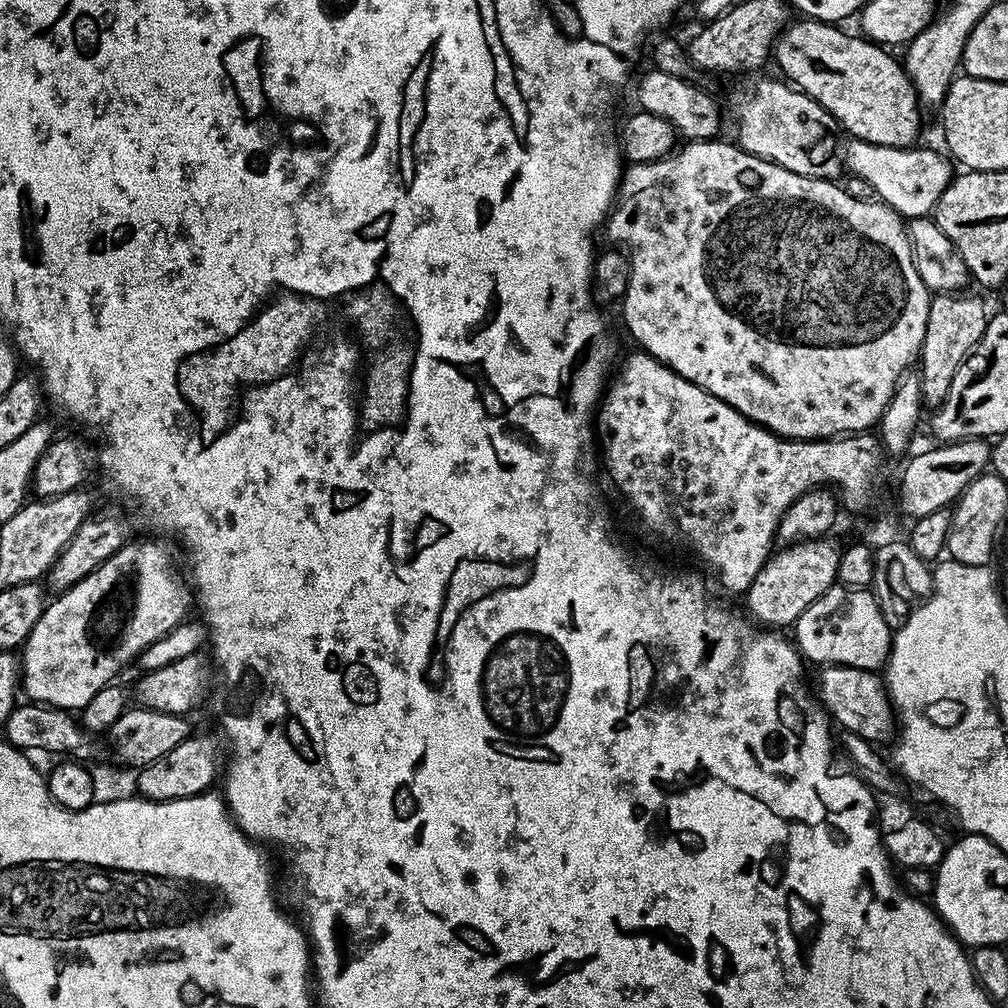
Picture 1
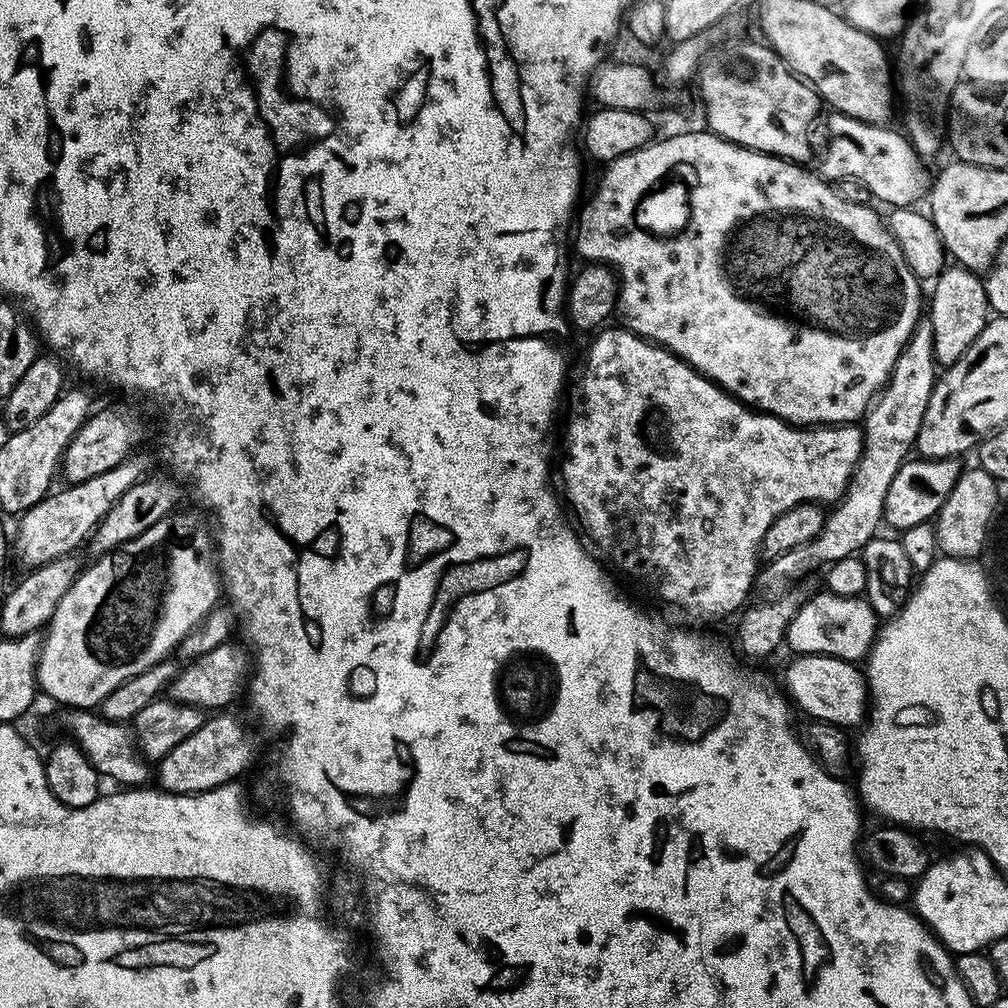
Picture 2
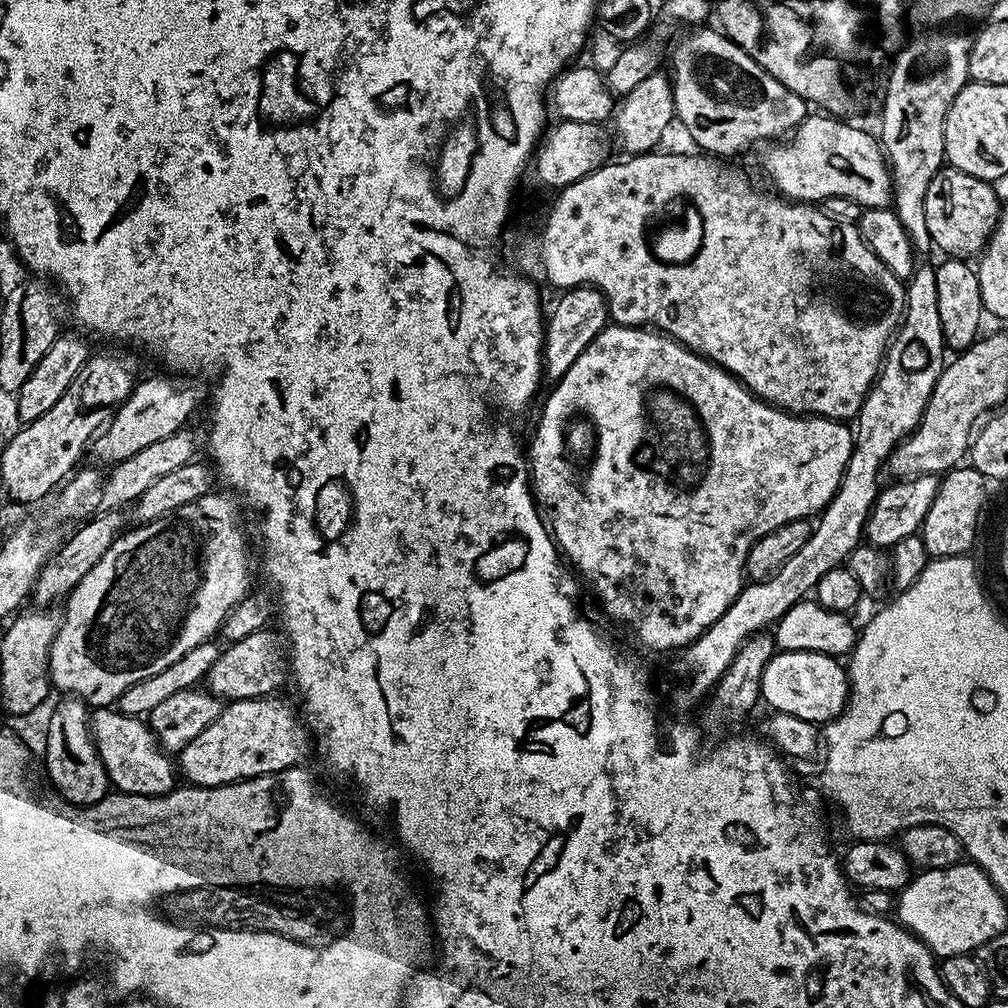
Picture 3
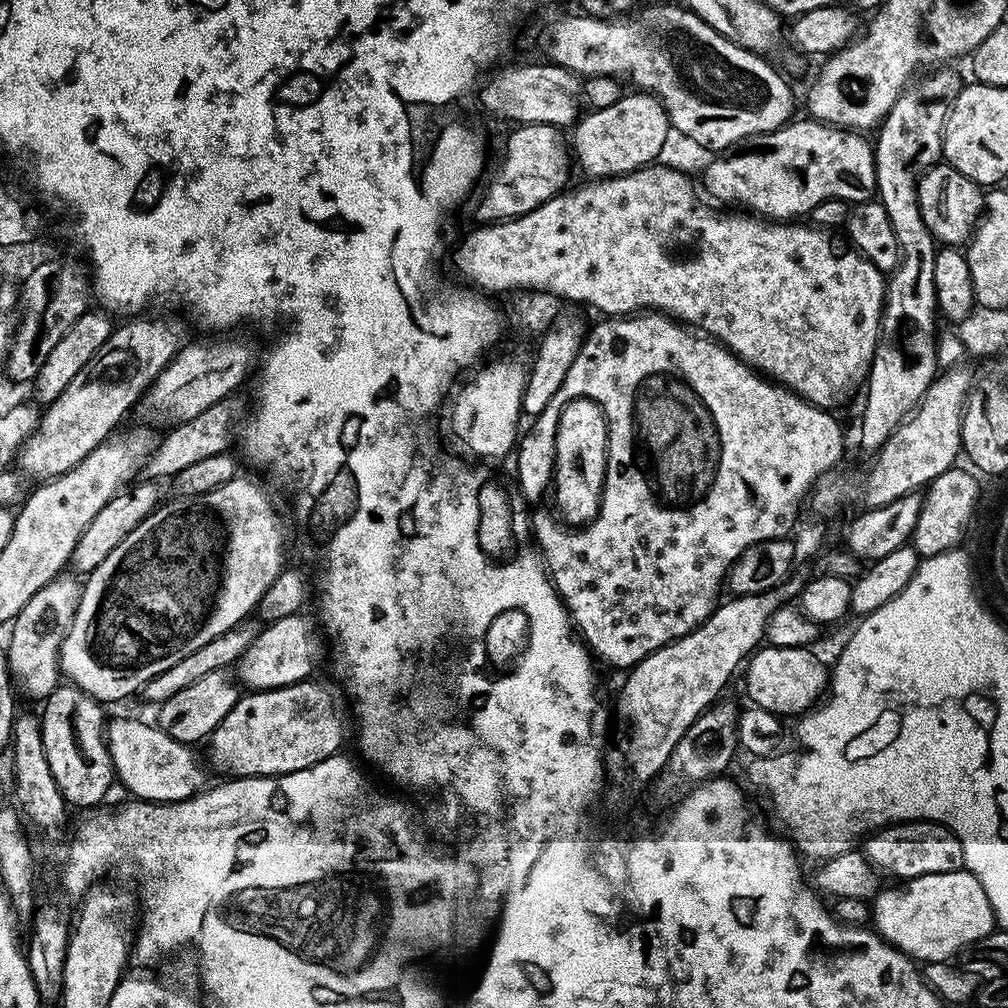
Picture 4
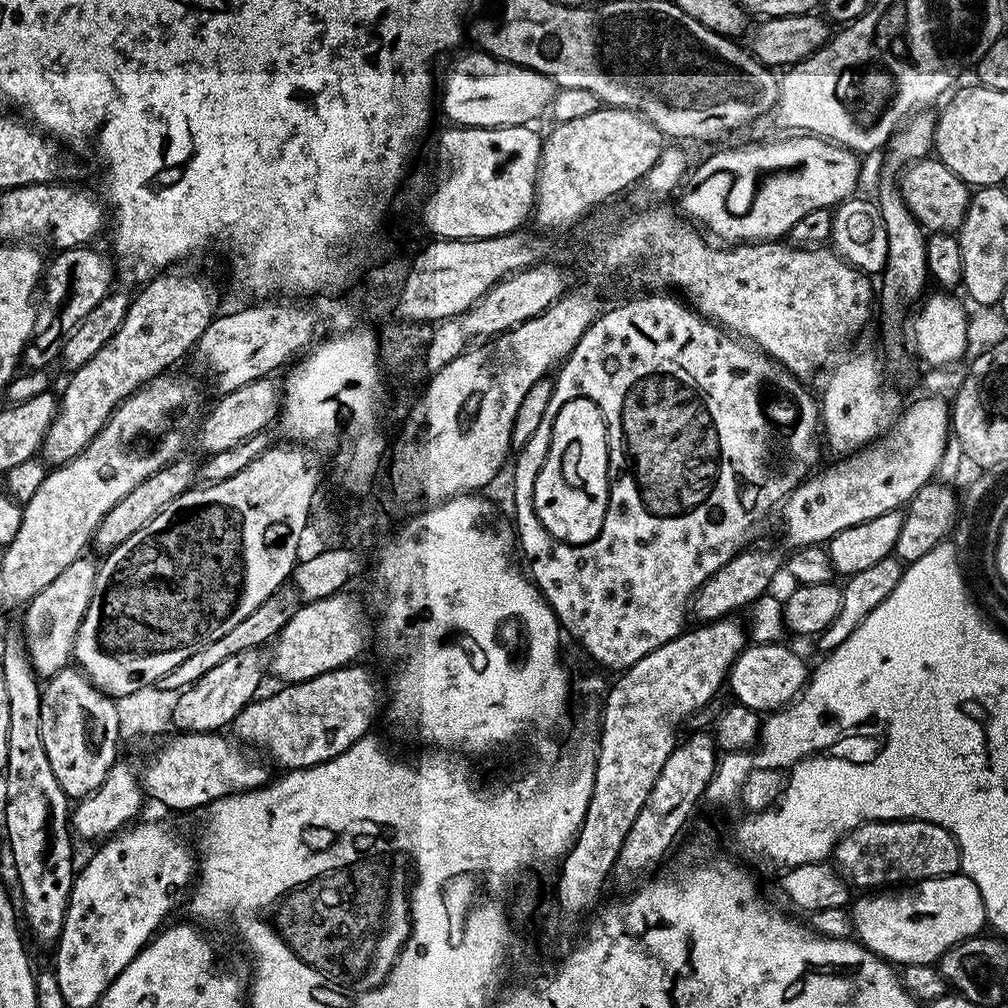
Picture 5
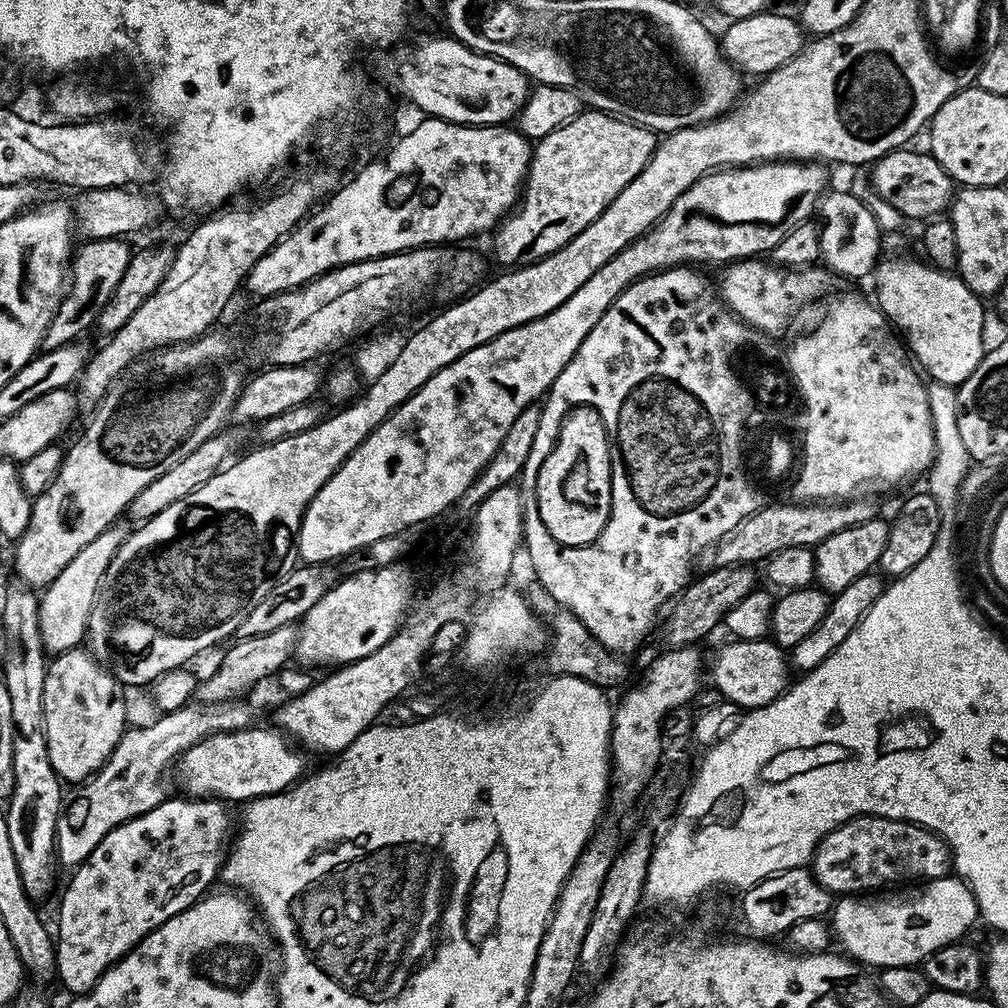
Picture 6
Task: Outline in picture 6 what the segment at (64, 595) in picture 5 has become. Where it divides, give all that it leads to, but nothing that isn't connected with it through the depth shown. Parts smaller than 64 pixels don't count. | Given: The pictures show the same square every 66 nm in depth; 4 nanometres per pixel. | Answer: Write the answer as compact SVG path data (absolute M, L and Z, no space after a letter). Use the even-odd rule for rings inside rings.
M113 526L98 534L90 546L82 546L70 562L54 578L51 584L43 589L40 596L40 613L38 614L38 626L42 634L45 653L57 654L69 651L71 648L81 647L88 630L88 619L92 613L92 607L96 596L100 593L100 582L104 579L106 570L114 558L114 554L124 541L125 533L119 532L119 527Z

